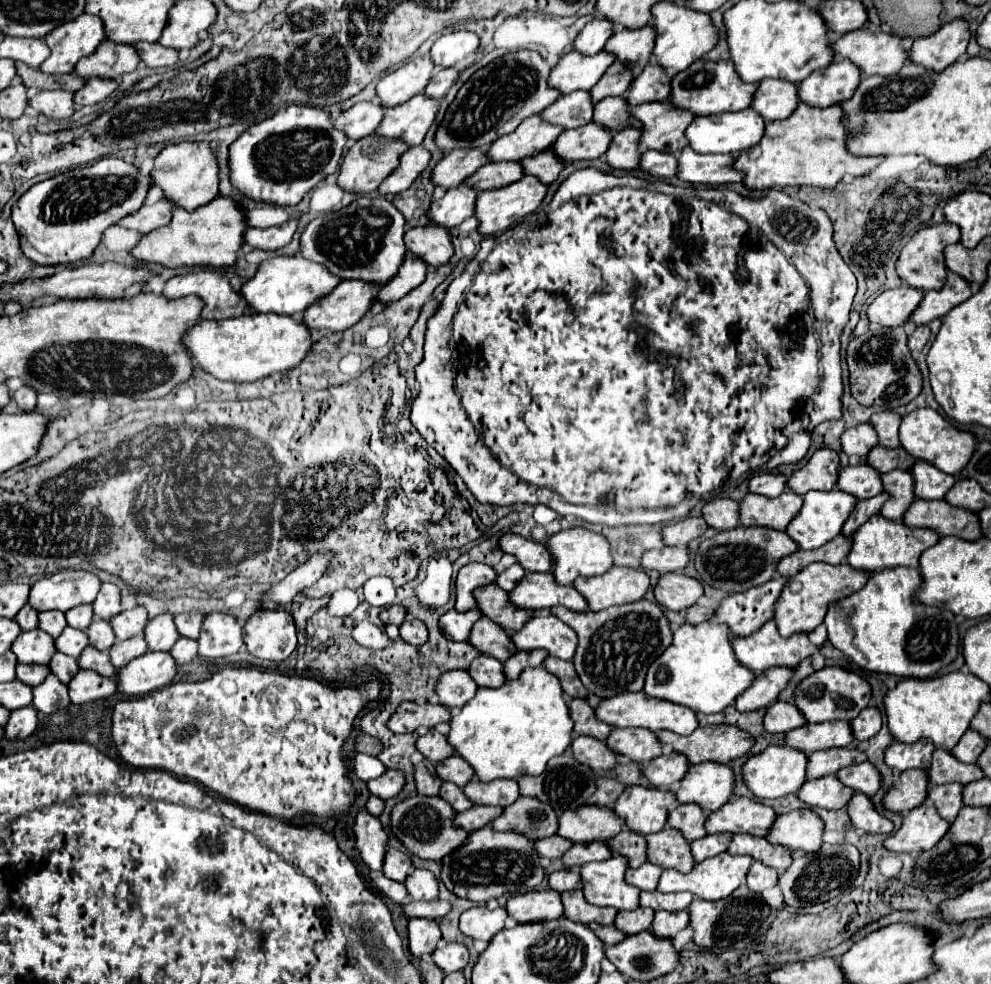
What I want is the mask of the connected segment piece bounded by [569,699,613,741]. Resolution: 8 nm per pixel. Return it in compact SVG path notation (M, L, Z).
M575 699L569 703L569 715L575 723L575 735L587 735L587 737L595 737L599 741L605 741L609 731L613 729L611 725L595 719L593 709L587 705L585 699Z

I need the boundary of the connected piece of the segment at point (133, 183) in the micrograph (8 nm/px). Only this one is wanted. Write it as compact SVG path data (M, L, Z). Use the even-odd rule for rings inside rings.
M103 157L97 163L65 171L63 175L33 185L13 205L11 215L21 237L23 253L37 265L75 263L91 257L107 227L139 211L149 187L151 177L119 157Z

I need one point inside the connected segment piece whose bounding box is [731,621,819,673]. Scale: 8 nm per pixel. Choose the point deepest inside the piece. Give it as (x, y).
(765, 649)

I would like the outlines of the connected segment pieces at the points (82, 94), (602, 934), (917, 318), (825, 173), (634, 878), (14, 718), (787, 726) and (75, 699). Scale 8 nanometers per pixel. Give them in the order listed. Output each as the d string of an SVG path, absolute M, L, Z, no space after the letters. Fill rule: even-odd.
M87 79L83 89L75 91L75 105L95 105L109 97L117 89L117 81L113 79Z
M591 923L589 925L589 929L605 943L605 947L611 947L611 945L617 945L617 943L621 943L623 939L625 939L625 935L623 933L619 933L619 929L615 929L613 925L607 925L607 927L601 927L601 925L595 925L595 923Z
M949 273L945 287L941 291L927 291L923 301L919 303L919 309L915 309L915 313L911 313L907 323L927 325L933 319L945 317L953 307L957 307L959 303L963 303L971 295L973 293L971 293L969 283L955 273Z
M801 103L789 119L767 123L767 131L763 135L763 141L759 143L761 155L757 159L751 159L745 153L735 161L735 167L739 171L745 171L743 183L749 189L759 189L759 191L773 187L787 187L787 185L833 189L847 173L853 177L867 175L885 157L857 157L849 153L847 141L851 137L851 131L843 125L841 119L843 119L841 105L819 109Z
M643 863L639 869L627 869L625 873L625 881L633 887L637 887L639 891L653 891L657 887L659 875L661 875L661 867L653 865L653 863Z
M21 707L11 711L9 721L5 725L7 739L25 739L37 727L37 711L33 707Z
M777 701L765 713L765 729L769 733L787 733L805 723L805 717L793 703Z
M81 669L69 683L69 697L73 705L85 705L89 701L97 701L109 697L117 691L115 681L107 677L99 677L93 671Z

